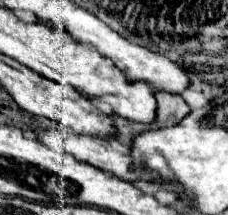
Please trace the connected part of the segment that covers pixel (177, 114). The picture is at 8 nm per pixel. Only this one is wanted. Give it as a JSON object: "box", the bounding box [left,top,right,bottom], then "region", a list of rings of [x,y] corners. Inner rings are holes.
{"box":[154,90,190,126],"region":[[[154,90],[154,98],[158,102],[158,110],[156,110],[158,126],[176,126],[176,122],[180,122],[190,112],[188,104],[182,100],[180,94]]]}

